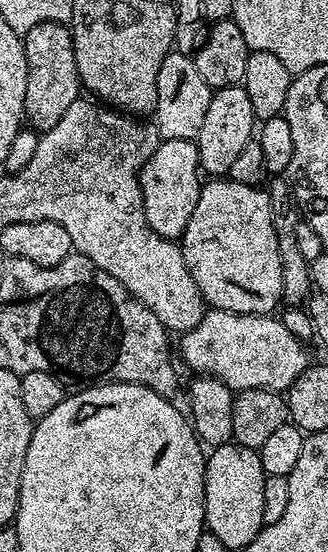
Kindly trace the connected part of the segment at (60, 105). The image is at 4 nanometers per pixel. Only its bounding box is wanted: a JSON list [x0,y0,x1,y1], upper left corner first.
[23,23,83,133]

